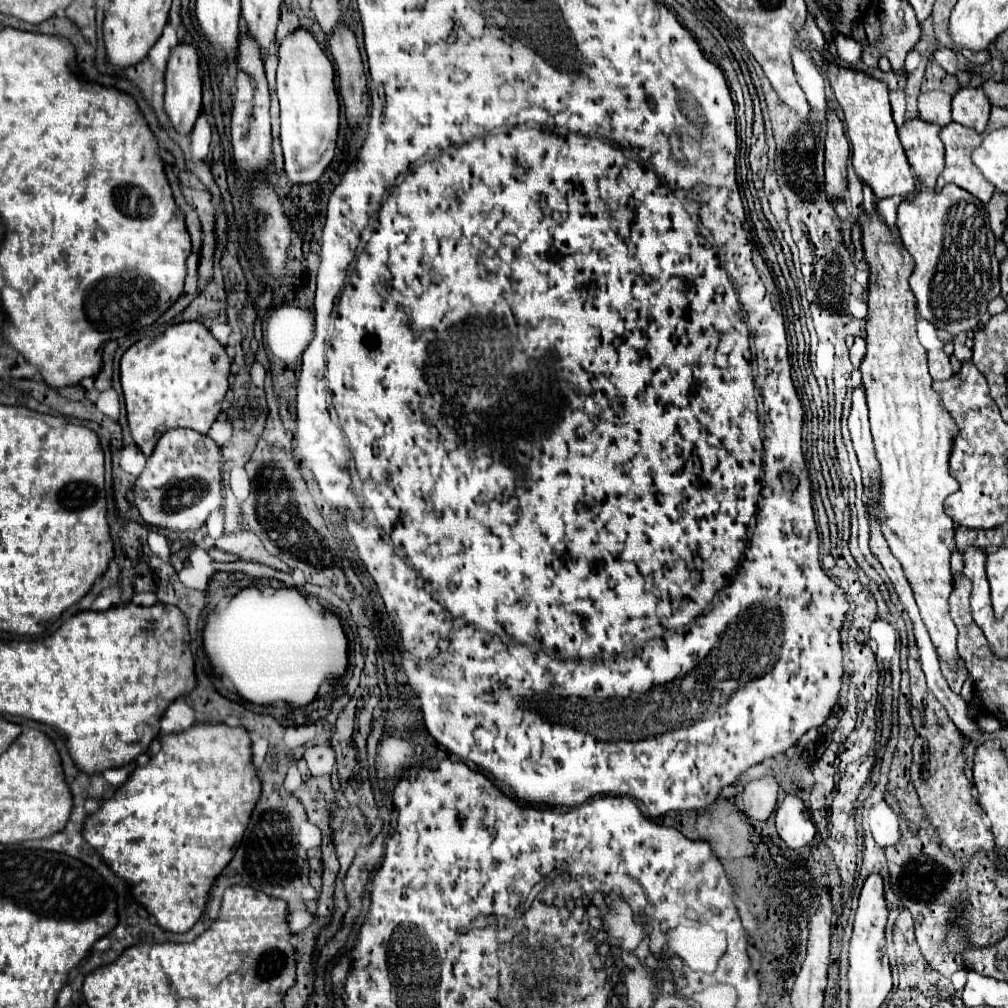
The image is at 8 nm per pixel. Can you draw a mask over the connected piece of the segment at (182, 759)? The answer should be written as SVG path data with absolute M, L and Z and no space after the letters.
M196 723L196 725L192 725L190 729L186 729L182 733L164 735L160 753L152 755L146 767L136 767L134 773L130 773L130 777L126 779L126 783L120 785L110 799L102 801L98 811L94 811L94 813L90 813L86 817L84 827L82 827L82 837L102 857L102 861L112 869L112 873L128 883L128 887L132 891L132 897L148 911L150 917L156 917L160 929L170 931L170 933L186 933L200 919L212 881L228 865L228 859L232 859L232 849L240 841L240 837L244 833L244 827L248 825L248 815L252 813L252 807L256 805L256 799L260 799L260 779L256 775L256 769L252 767L248 731L244 727L228 727L224 723L218 723L218 725Z

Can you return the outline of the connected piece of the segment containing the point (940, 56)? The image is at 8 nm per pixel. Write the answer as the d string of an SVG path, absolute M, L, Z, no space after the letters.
M948 48L937 49L933 53L936 62L947 72L953 75L958 73L958 60L953 51Z

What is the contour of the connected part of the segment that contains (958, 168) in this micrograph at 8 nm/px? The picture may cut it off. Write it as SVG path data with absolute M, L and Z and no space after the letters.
M950 123L942 127L940 139L946 147L946 167L942 171L946 183L956 183L958 187L978 197L982 203L988 203L994 195L992 185L982 179L980 171L976 171L976 165L970 159L972 149L982 143L982 135L960 127L958 123Z

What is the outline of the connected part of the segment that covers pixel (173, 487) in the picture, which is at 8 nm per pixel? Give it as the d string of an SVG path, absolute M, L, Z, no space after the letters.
M168 429L160 441L156 443L152 455L146 461L144 471L138 475L130 499L134 507L140 511L142 519L150 527L160 527L168 531L196 531L200 529L208 515L216 511L222 503L220 495L220 449L218 445L208 437L200 435L192 429Z

